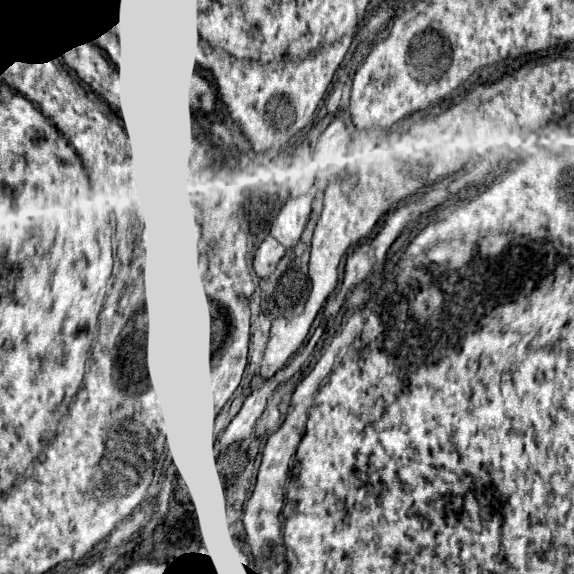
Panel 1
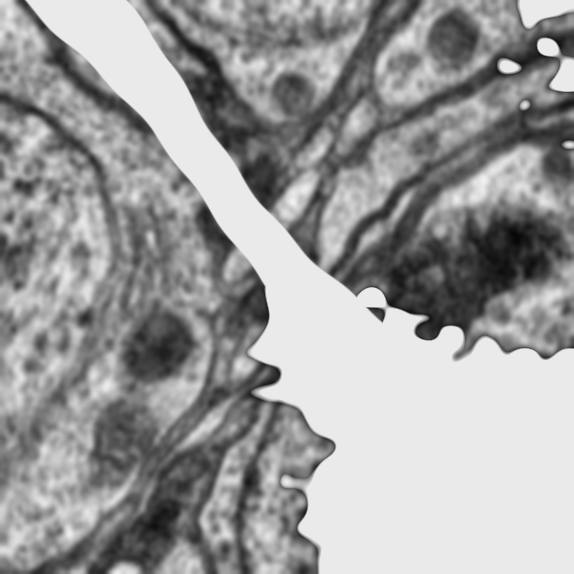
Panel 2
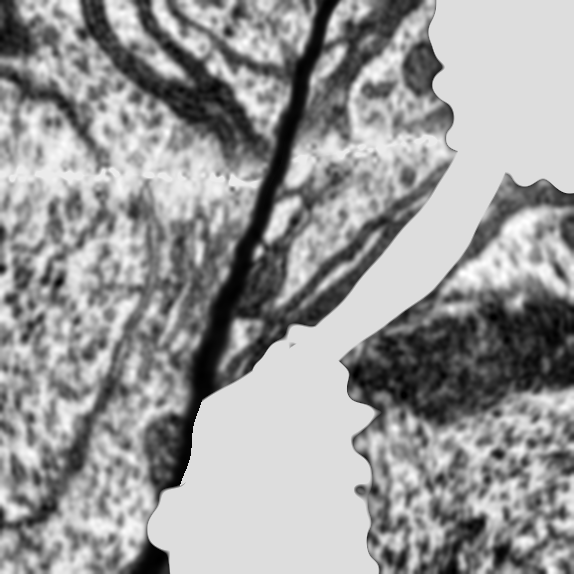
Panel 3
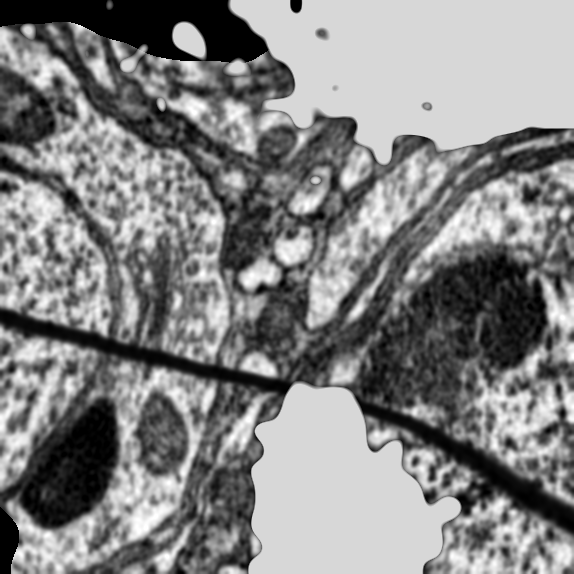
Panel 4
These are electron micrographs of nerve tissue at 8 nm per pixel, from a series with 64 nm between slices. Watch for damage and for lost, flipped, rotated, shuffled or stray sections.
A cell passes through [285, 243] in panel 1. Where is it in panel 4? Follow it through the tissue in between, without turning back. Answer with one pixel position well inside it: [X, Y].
[294, 244]

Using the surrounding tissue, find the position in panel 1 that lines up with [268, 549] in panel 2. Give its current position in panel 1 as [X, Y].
[311, 541]

